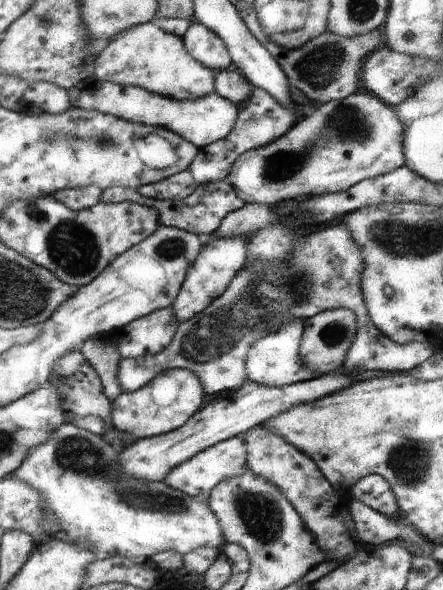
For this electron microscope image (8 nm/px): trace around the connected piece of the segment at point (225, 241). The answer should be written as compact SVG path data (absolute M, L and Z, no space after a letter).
M245 236L219 237L207 244L187 272L178 299L171 307L175 310L179 323L187 322L200 315L206 308L211 307L215 300L219 299L229 288L231 281L247 264L246 248L247 237Z

